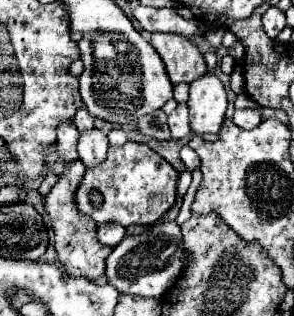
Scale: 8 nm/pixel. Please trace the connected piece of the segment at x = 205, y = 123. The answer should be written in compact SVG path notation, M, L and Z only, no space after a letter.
M205 74L191 84L189 90L189 122L197 136L217 134L227 110L225 88L215 74Z

